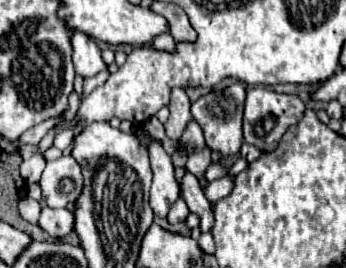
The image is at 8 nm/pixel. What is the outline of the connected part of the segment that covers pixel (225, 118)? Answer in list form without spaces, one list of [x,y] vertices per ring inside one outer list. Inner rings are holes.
[[[236,82],[224,90],[212,90],[204,96],[200,96],[194,104],[192,104],[192,116],[194,120],[200,124],[204,138],[206,138],[206,146],[210,150],[218,150],[222,152],[222,158],[230,156],[230,154],[238,154],[240,146],[242,146],[242,110],[244,110],[244,98],[246,98],[246,88]]]

